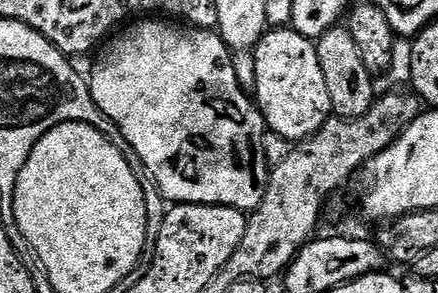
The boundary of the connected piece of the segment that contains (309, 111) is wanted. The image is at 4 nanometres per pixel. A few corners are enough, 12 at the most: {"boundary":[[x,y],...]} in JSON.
{"boundary":[[271,29],[253,98],[290,141],[332,118],[315,43]]}

